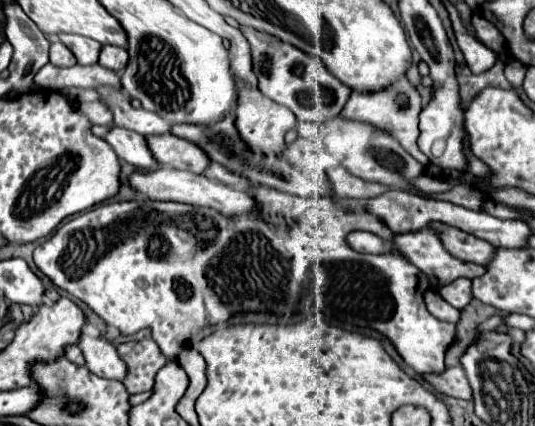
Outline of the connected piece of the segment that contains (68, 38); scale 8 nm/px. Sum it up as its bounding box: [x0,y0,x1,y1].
[60,33,102,65]

